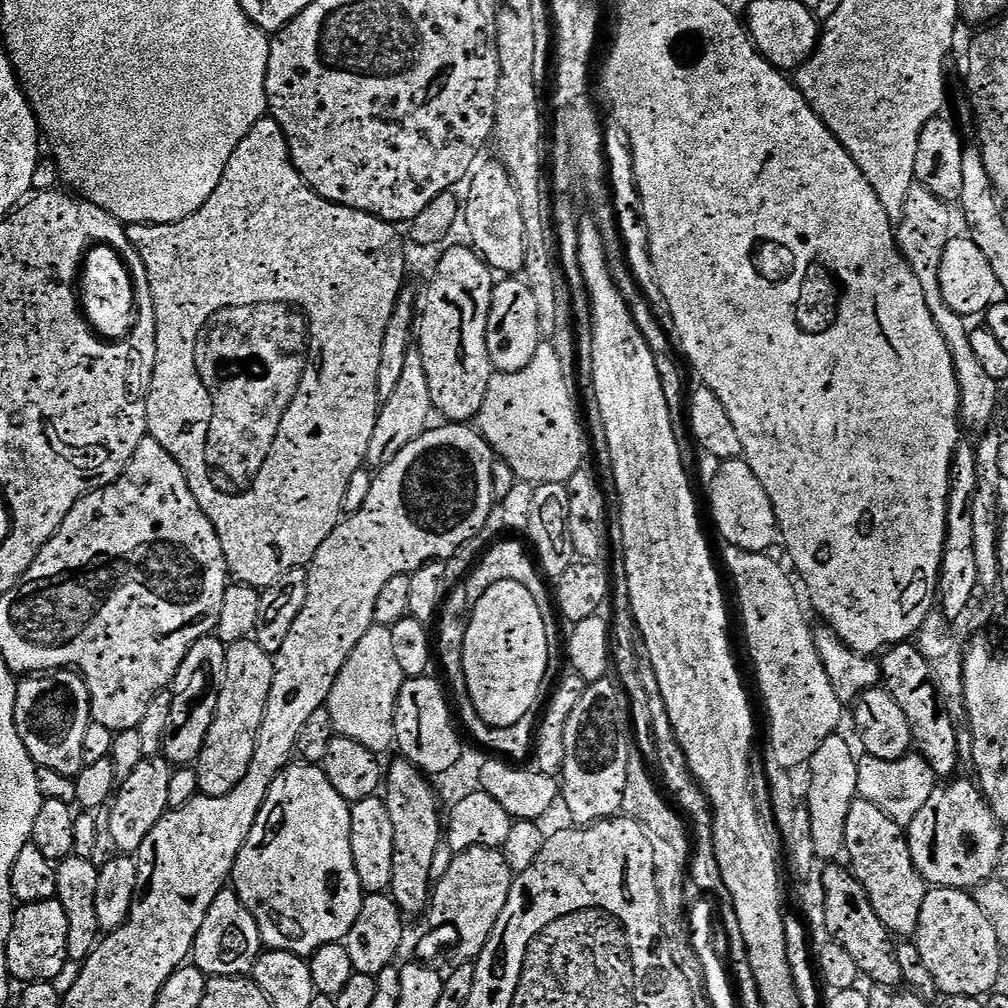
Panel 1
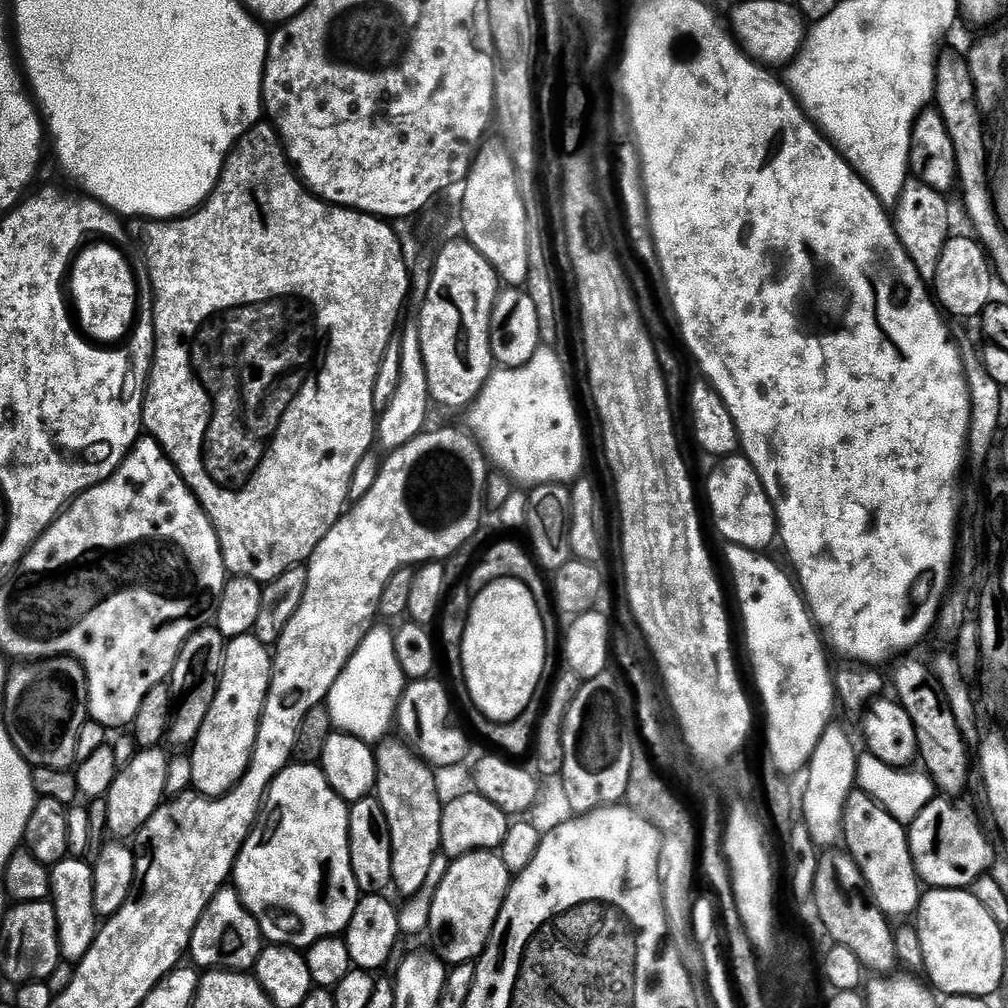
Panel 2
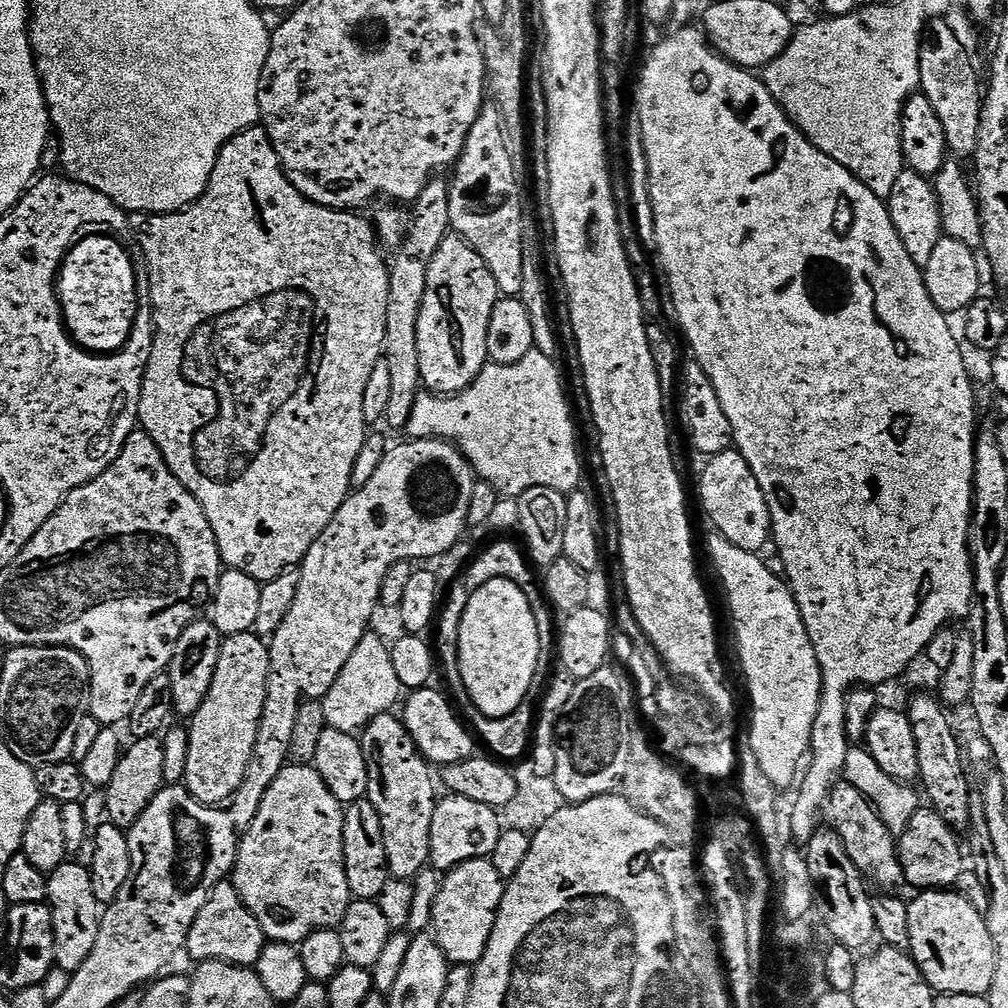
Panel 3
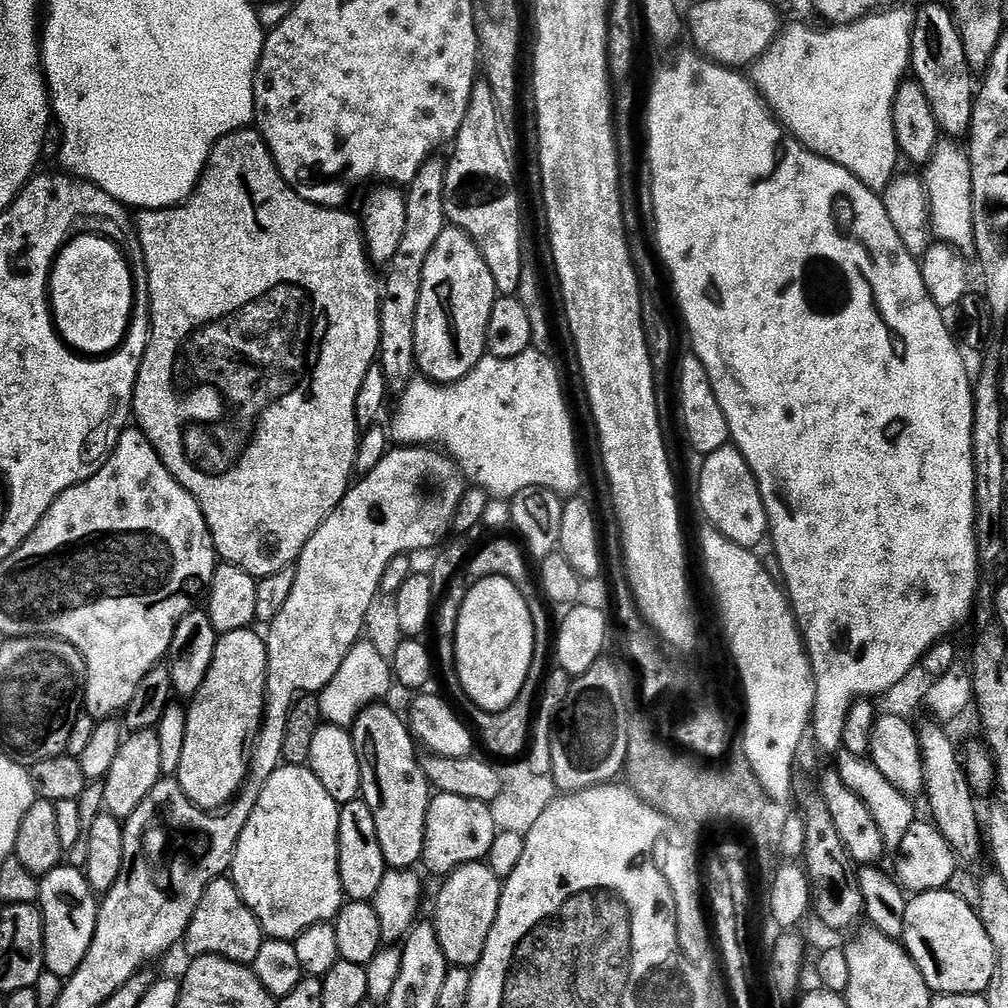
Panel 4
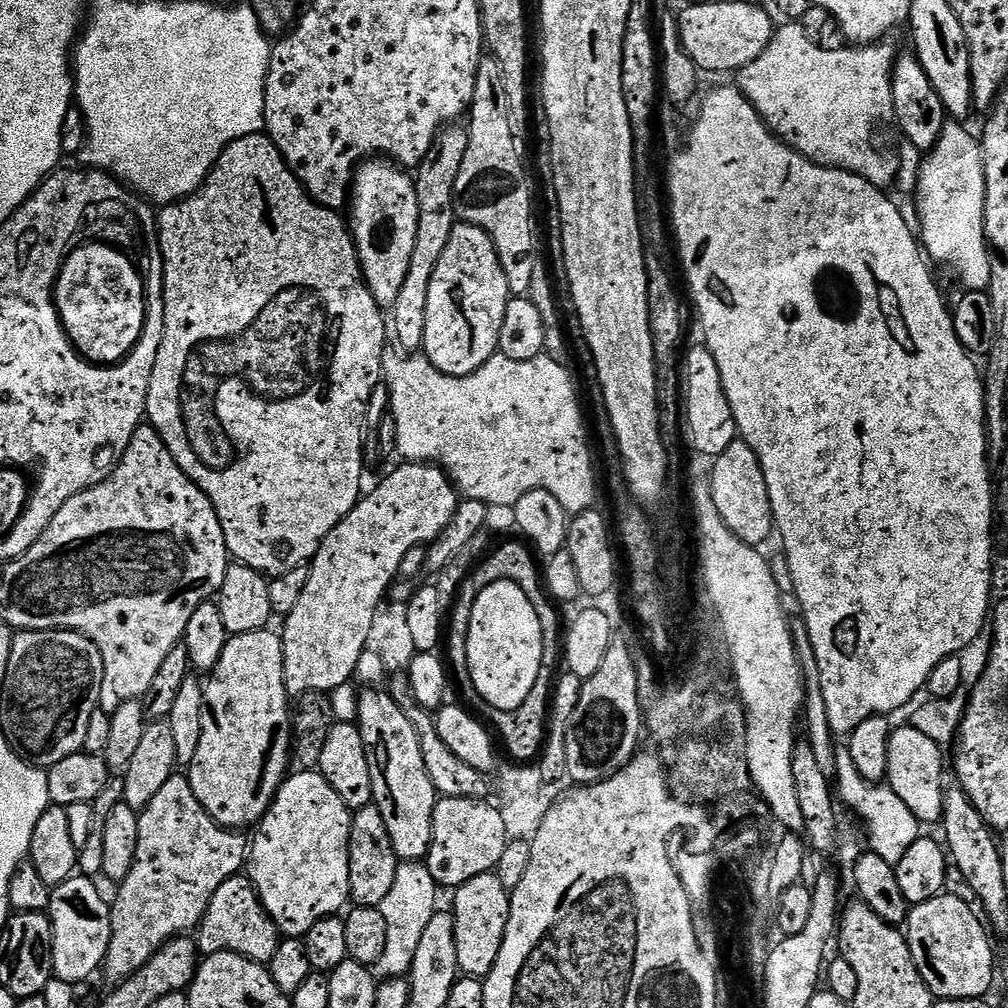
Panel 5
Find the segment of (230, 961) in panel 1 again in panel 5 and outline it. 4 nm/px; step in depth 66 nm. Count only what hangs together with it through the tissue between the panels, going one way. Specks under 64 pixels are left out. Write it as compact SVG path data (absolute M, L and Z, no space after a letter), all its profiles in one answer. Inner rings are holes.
M243 875L231 876L218 886L218 890L210 898L208 909L198 925L198 948L201 953L236 952L247 960L268 962L278 945L276 921L271 920L263 906L260 896L252 887L251 880Z

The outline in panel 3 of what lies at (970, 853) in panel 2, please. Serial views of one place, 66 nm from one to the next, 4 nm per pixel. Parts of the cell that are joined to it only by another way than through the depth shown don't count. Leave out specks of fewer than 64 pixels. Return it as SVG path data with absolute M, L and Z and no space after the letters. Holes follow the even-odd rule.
M920 806L904 833L898 838L900 865L904 871L904 879L910 885L917 884L920 890L948 890L955 885L956 880L966 871L964 856L960 853L960 840L953 828L931 807Z

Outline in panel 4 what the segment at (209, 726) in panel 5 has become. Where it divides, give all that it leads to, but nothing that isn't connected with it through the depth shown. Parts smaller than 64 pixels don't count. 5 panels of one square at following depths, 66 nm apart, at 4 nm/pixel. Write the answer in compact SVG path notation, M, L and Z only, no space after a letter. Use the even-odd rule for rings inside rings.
M243 628L233 632L225 632L216 641L214 662L202 682L202 686L194 693L196 705L188 708L188 730L186 732L185 750L178 779L182 790L199 808L220 810L236 796L236 791L244 784L248 776L248 756L250 760L250 741L259 733L262 717L266 711L268 695L268 646L263 635L260 636L252 628Z

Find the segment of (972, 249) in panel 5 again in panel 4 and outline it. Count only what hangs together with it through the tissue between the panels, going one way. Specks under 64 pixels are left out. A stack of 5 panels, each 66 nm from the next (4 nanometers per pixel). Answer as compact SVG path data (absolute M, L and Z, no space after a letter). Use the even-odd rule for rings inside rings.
M946 138L936 146L936 153L925 165L924 181L930 202L931 231L941 242L962 252L975 247L973 238L973 170L967 149Z

